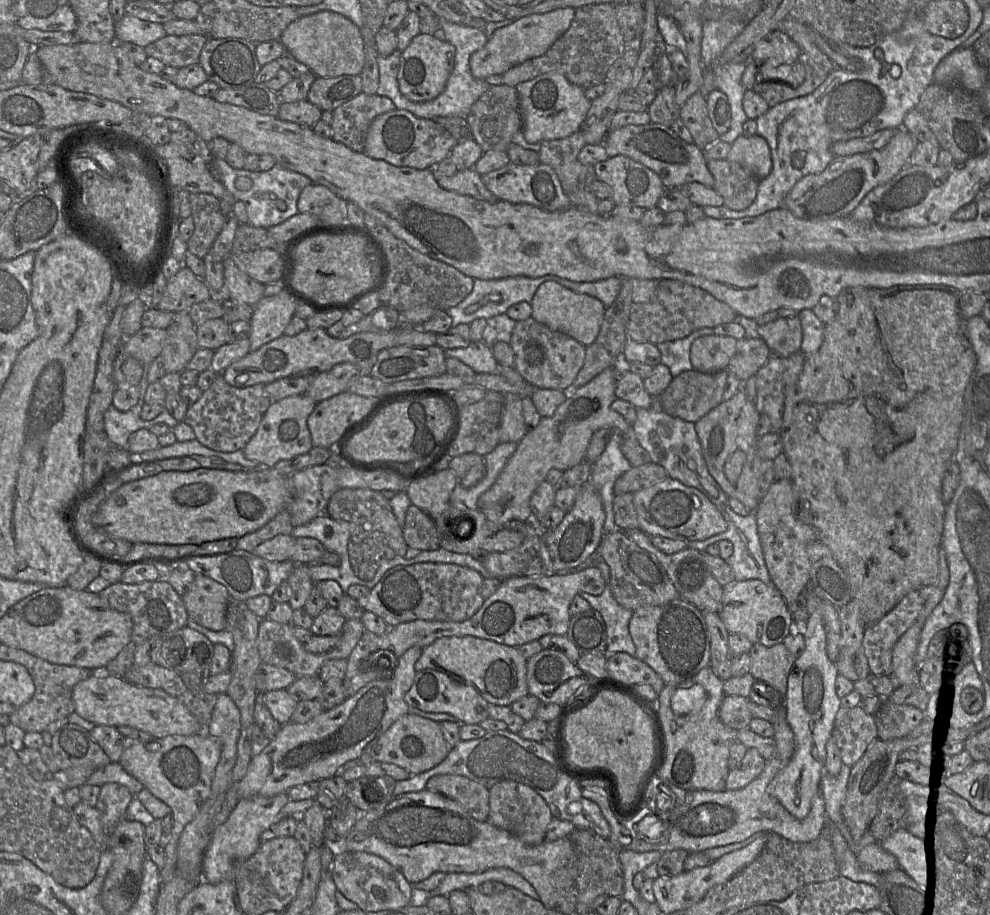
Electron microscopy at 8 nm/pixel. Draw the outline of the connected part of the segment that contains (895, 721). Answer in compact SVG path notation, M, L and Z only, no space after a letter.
M885 700L874 715L877 738L891 740L910 734L925 718L925 713L911 705L898 705Z

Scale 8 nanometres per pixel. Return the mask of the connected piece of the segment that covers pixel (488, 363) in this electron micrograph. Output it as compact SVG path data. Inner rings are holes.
M482 341L471 342L464 348L444 349L446 357L457 358L476 373L499 373L499 364L493 356L492 347Z

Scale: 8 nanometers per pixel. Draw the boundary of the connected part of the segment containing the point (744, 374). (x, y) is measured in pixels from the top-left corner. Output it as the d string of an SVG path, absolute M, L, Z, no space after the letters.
M744 337L737 342L736 352L731 358L728 372L745 382L757 373L770 355L772 355L772 351L761 337Z

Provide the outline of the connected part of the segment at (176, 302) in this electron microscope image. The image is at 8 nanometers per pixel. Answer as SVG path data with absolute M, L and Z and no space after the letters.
M183 266L165 286L156 308L166 312L188 312L197 303L213 297L213 293L203 279Z

